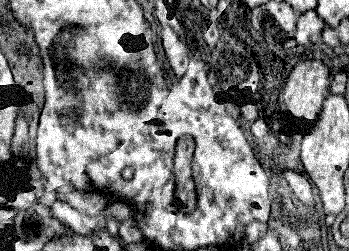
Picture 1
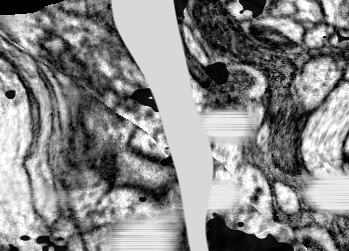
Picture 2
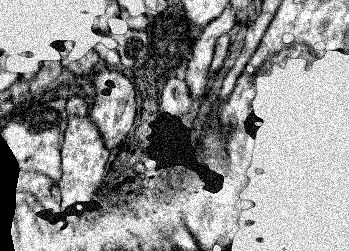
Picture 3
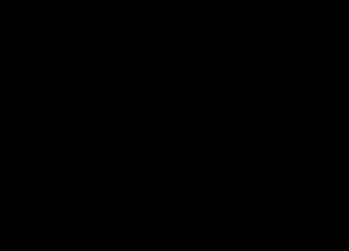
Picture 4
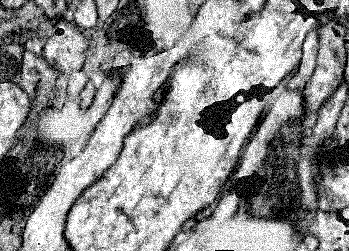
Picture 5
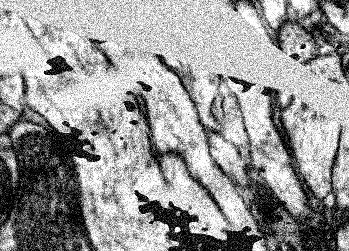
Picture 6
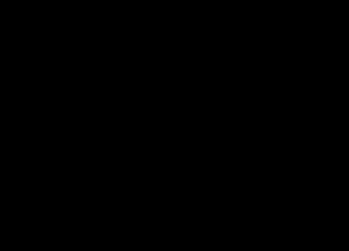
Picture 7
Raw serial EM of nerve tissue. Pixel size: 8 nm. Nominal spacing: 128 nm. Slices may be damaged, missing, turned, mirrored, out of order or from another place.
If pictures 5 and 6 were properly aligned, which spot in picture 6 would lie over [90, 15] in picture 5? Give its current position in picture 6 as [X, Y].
[271, 9]

